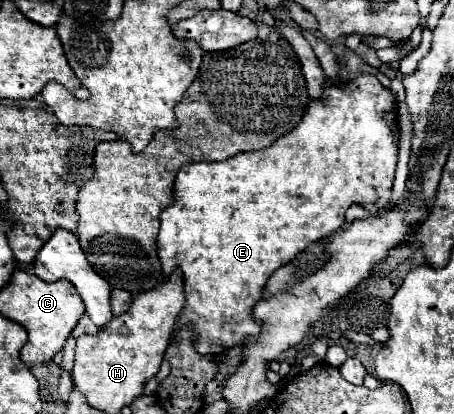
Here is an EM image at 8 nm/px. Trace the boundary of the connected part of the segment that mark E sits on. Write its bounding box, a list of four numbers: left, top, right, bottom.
[158,72,398,354]

